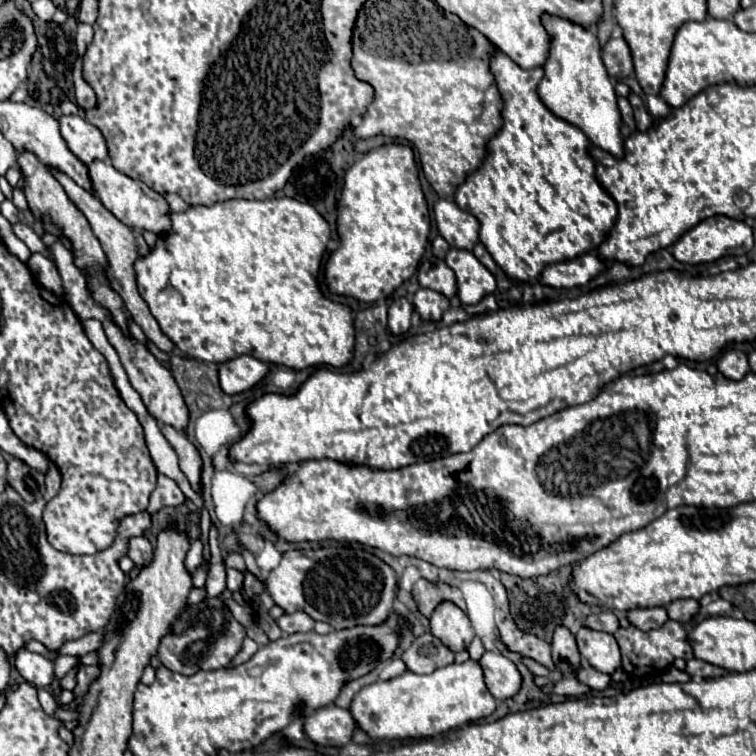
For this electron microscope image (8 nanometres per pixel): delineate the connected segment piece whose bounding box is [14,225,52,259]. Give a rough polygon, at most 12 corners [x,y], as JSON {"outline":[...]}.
{"outline":[[14,225],[18,239],[32,253],[44,253],[52,259],[50,249],[26,225]]}

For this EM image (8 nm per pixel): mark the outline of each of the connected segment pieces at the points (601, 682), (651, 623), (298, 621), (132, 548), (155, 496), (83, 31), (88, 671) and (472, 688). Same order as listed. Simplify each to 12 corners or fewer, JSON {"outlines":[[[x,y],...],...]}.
{"outlines":[[[582,663],[578,679],[594,691],[604,691],[610,675]],[[664,607],[628,611],[640,631],[658,629],[668,621]],[[306,613],[282,615],[276,623],[282,633],[312,631]],[[144,535],[130,537],[130,579],[152,563],[154,547]],[[158,475],[158,485],[150,495],[148,513],[162,507],[182,505],[184,493],[166,475]],[[78,23],[76,50],[84,57],[88,43],[94,35],[93,27]],[[80,667],[74,689],[76,699],[86,693],[98,667]],[[478,661],[406,671],[350,703],[376,741],[438,737],[492,715]]]}

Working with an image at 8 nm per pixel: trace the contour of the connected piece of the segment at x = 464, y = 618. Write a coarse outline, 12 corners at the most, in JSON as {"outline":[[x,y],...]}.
{"outline":[[440,603],[430,617],[432,635],[454,653],[474,639],[468,615]]}

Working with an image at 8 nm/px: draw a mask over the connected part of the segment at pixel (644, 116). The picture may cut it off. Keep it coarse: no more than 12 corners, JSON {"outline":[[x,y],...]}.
{"outline":[[634,93],[628,95],[638,131],[652,125],[644,101]]}

